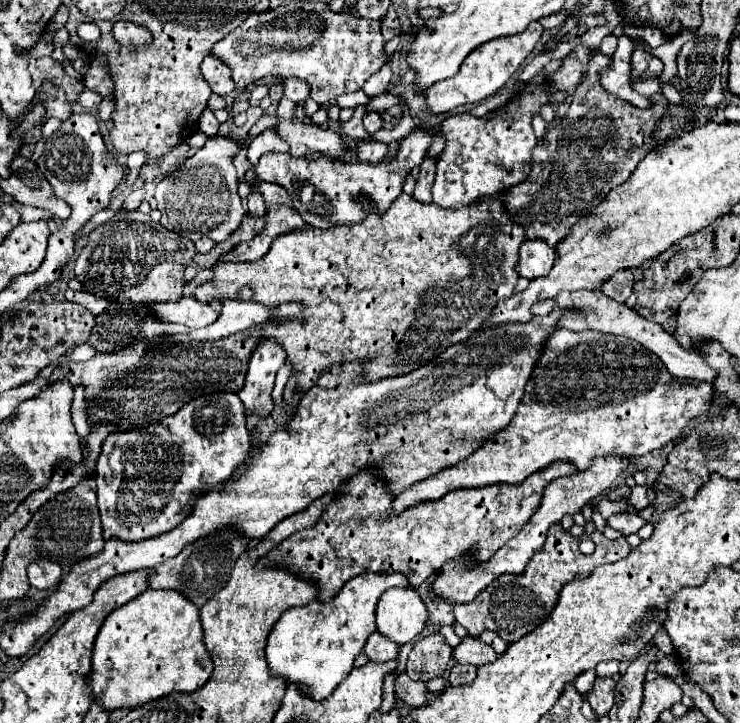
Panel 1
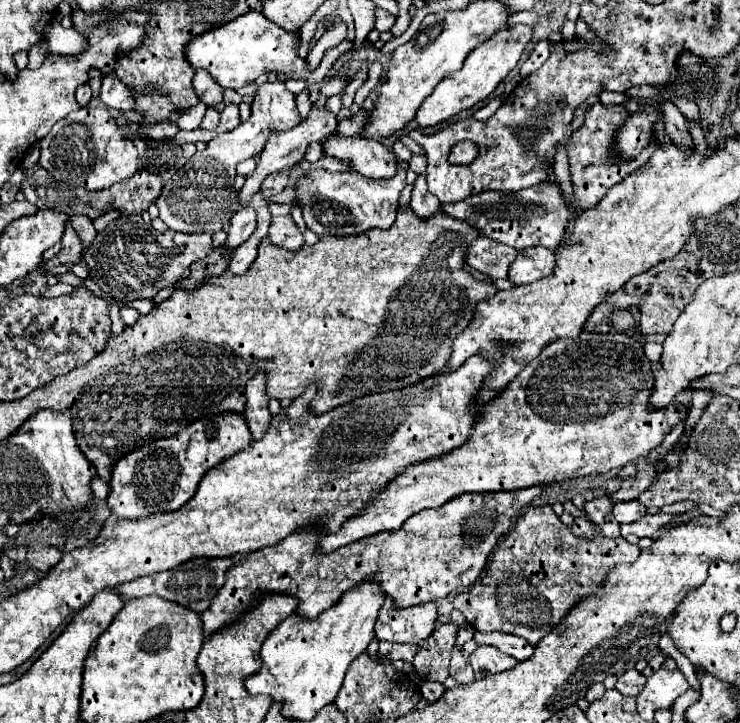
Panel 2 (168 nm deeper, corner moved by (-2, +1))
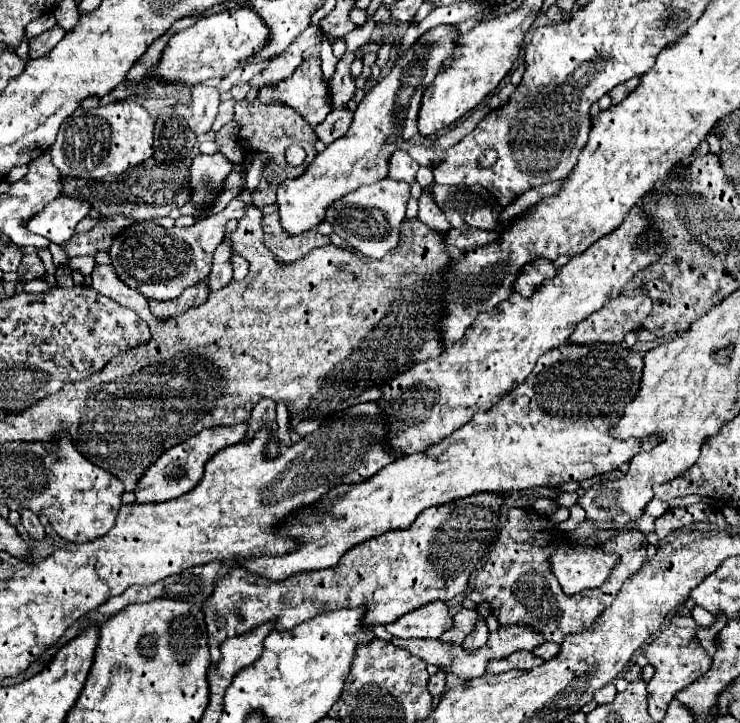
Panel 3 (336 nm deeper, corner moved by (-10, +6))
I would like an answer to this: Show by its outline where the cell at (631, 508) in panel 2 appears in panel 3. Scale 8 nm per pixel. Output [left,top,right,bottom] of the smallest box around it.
[644,497,668,517]

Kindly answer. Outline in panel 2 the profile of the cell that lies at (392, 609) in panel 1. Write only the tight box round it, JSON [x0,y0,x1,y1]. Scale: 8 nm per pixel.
[376,600,436,644]

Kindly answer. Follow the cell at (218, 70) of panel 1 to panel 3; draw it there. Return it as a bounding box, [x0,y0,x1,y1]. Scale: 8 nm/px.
[176,85,220,135]

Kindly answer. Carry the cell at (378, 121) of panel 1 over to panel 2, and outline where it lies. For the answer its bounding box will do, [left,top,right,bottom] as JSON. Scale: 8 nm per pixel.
[336,110,366,136]

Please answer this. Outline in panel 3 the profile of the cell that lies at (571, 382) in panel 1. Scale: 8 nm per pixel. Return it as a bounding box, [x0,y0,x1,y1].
[236,343,660,581]

